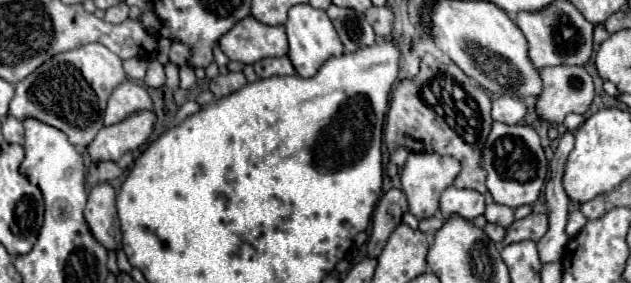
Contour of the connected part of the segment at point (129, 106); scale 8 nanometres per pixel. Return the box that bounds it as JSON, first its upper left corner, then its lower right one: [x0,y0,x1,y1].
[104,80,152,126]

